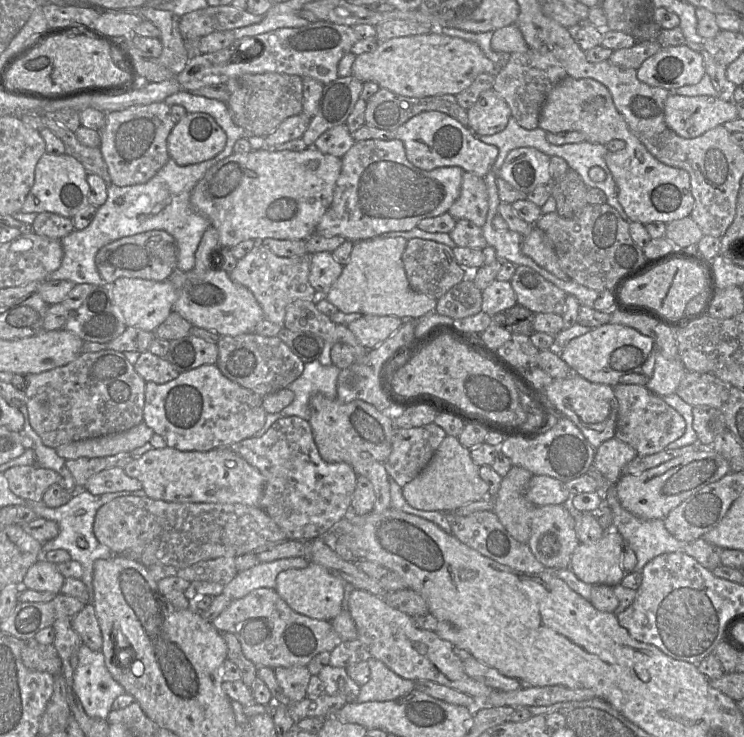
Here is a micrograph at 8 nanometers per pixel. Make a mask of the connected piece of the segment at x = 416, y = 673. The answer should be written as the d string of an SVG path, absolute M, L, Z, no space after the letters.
M354 589L348 600L347 609L355 623L358 637L357 639L367 648L371 657L383 662L390 670L398 676L416 680L430 680L438 684L453 688L471 696L477 705L485 705L487 697L493 689L469 677L463 669L463 661L453 652L453 645L441 639L435 631L417 628L412 617L392 608L383 598L377 597L367 591Z

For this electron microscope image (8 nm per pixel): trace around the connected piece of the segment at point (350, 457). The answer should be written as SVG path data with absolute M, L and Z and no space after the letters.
M316 393L309 400L310 426L321 458L330 463L347 463L358 476L367 477L373 463L384 463L392 451L393 417L362 400L343 403Z

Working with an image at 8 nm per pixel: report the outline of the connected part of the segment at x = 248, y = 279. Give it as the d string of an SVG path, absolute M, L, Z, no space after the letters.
M256 242L249 253L237 260L236 267L229 273L229 277L233 282L251 291L266 320L284 326L285 312L289 304L301 299L313 301L316 305L317 298L322 298L309 283L310 257L309 253L279 257L260 242Z

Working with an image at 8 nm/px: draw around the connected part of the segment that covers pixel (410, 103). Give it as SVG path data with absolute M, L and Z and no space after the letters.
M381 87L366 101L365 124L381 130L395 131L410 118L427 111L443 112L458 120L462 125L468 127L467 110L458 104L455 95L442 94L423 98L414 98L398 95Z

